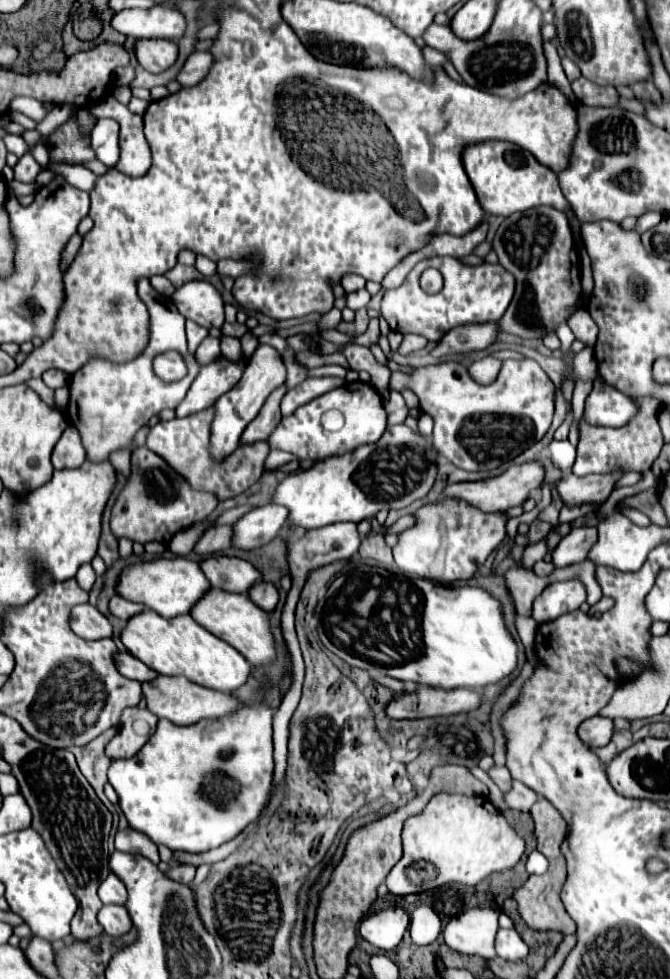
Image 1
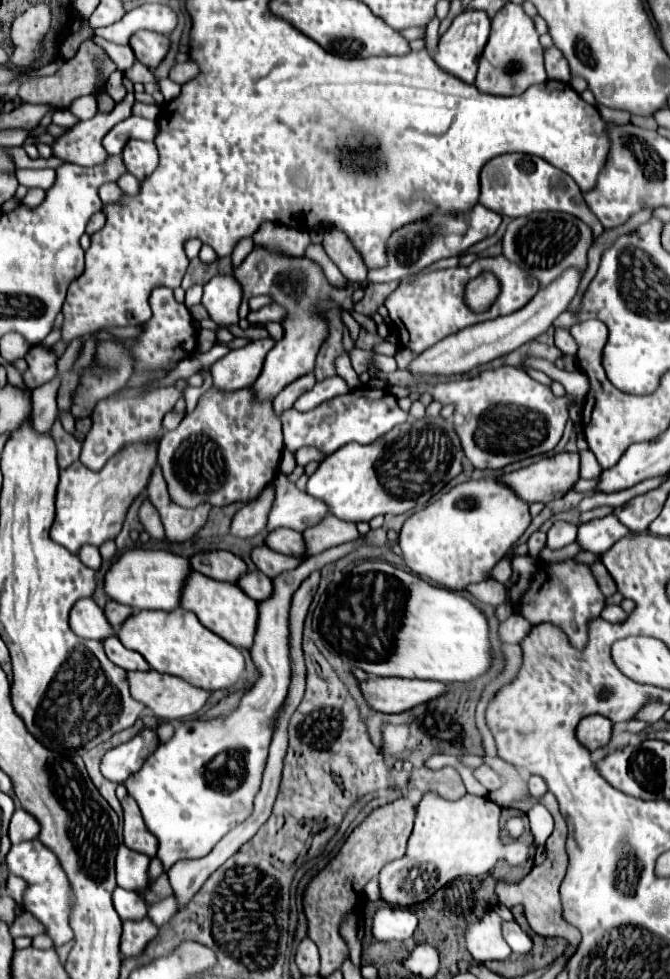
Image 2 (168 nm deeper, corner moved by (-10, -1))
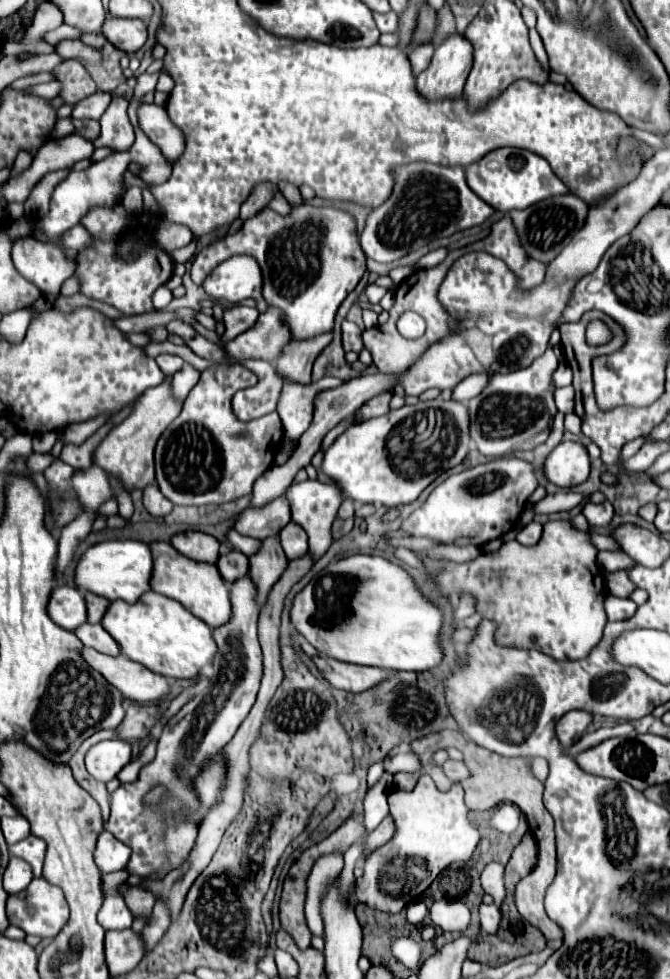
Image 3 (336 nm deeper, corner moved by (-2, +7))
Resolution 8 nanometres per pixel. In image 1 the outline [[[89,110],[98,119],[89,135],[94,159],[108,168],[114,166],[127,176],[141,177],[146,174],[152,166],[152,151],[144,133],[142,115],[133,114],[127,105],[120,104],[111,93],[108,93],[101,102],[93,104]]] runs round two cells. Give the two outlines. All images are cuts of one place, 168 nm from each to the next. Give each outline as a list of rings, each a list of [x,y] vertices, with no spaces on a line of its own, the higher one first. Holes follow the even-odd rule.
[[[111,93],[89,110],[97,119],[110,118],[119,123],[120,158],[115,168],[131,177],[146,174],[152,166],[152,151],[144,133],[142,115],[133,114]]]
[[[110,118],[98,119],[90,137],[90,149],[93,150],[94,159],[113,168],[120,158],[120,127],[119,123]]]

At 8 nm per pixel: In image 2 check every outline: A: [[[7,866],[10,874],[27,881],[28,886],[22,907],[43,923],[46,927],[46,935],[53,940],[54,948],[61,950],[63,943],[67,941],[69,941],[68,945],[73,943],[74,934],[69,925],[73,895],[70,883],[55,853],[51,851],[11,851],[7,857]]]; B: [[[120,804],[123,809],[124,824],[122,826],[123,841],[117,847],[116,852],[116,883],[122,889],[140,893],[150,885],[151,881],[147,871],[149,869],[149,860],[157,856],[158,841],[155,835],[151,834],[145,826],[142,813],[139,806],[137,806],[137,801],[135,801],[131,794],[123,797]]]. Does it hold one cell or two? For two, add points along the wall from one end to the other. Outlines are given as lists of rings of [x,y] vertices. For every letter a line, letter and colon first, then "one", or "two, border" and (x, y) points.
A: one
B: two, border (122, 844), (124, 843), (135, 851), (142, 852), (149, 859)

